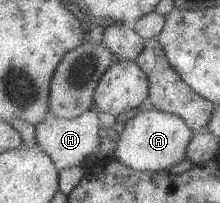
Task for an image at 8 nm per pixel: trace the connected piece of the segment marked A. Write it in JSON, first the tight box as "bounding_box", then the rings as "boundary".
{"bounding_box":[114,105,193,172],"boundary":[[[146,105],[129,119],[124,131],[118,137],[114,157],[131,169],[142,172],[166,172],[188,157],[193,141],[192,129],[177,114],[170,114]]]}

